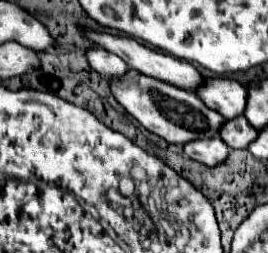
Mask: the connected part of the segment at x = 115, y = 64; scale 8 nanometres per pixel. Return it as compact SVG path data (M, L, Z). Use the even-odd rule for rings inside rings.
M88 48L86 50L86 60L90 64L90 68L106 78L110 76L120 76L122 72L128 70L128 66L116 56L106 52L104 48Z

